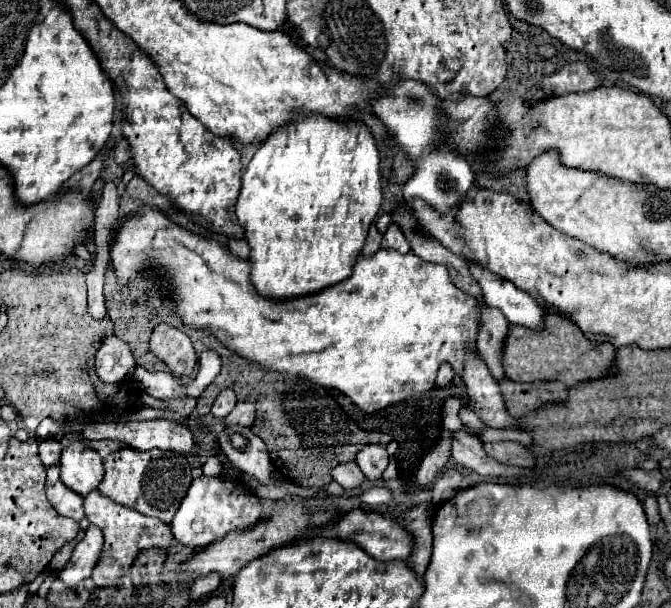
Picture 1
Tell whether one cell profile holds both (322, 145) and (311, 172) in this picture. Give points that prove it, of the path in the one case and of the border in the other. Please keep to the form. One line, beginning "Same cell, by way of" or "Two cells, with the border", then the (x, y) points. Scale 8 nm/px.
Same cell, by way of (313, 158)

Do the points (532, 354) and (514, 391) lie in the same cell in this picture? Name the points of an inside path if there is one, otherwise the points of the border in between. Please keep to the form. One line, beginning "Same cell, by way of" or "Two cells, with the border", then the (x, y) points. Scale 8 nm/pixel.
Two cells, with the border (508, 376), (512, 376), (512, 378), (515, 381), (529, 383), (544, 380), (559, 380), (560, 382), (563, 382), (567, 386), (567, 388)

